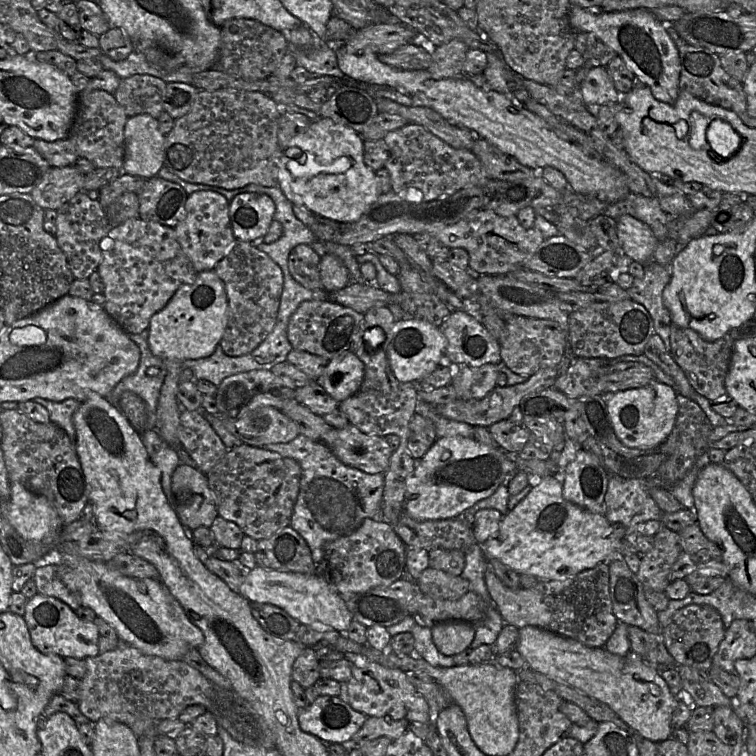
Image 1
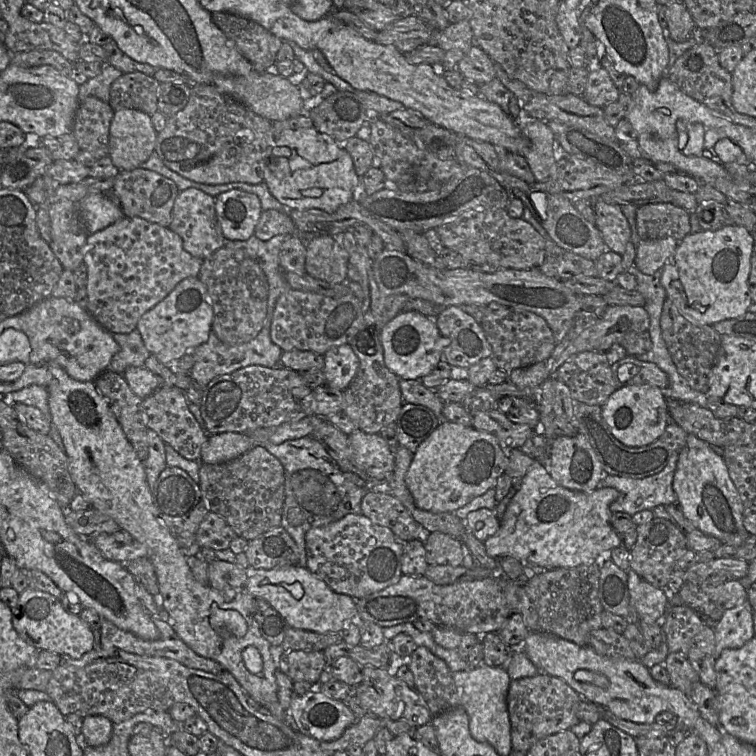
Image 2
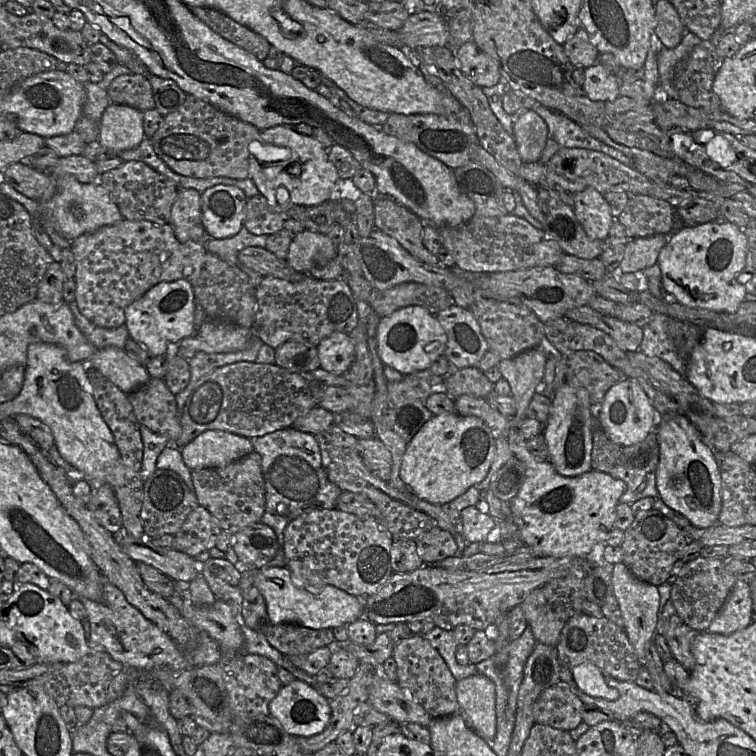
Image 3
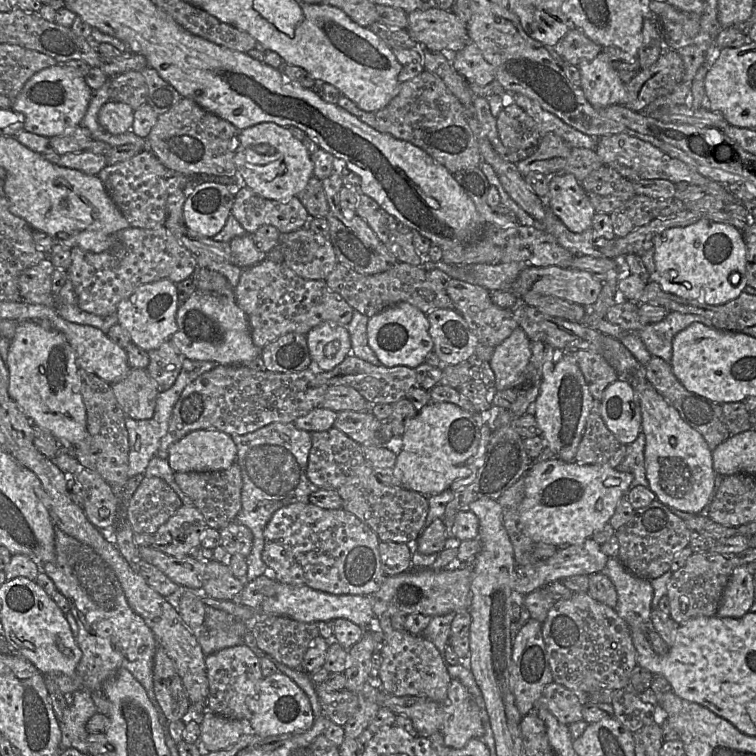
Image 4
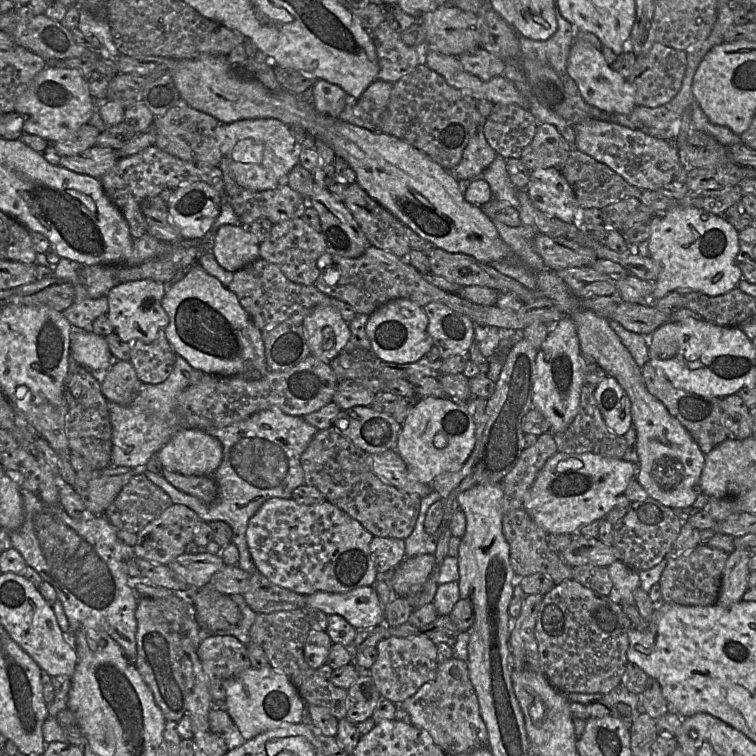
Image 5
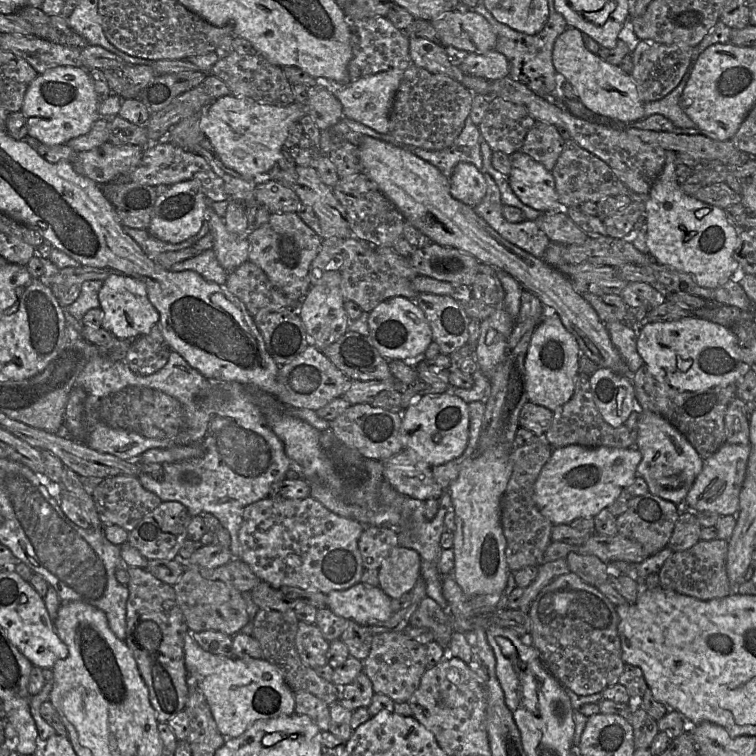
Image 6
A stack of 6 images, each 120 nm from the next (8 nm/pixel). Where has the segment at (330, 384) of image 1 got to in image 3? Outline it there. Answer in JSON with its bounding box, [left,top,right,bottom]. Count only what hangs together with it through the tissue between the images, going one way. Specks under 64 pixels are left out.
[317,332,355,374]

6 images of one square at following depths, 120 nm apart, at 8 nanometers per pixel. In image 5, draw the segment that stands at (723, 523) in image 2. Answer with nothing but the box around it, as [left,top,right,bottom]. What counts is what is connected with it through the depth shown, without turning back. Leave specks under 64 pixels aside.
[537,269,705,508]

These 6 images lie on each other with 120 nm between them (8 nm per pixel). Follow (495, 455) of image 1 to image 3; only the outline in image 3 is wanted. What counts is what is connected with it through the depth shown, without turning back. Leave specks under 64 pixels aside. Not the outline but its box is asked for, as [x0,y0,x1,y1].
[400,413,495,505]

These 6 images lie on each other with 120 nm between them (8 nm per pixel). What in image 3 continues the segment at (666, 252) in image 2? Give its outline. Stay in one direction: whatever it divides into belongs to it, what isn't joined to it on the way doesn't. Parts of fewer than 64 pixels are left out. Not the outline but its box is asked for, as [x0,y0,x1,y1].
[617,234,670,277]

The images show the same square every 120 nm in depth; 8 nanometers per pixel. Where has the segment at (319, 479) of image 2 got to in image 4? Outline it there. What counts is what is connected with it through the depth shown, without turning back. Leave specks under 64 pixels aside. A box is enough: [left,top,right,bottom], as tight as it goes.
[231,422,320,582]

